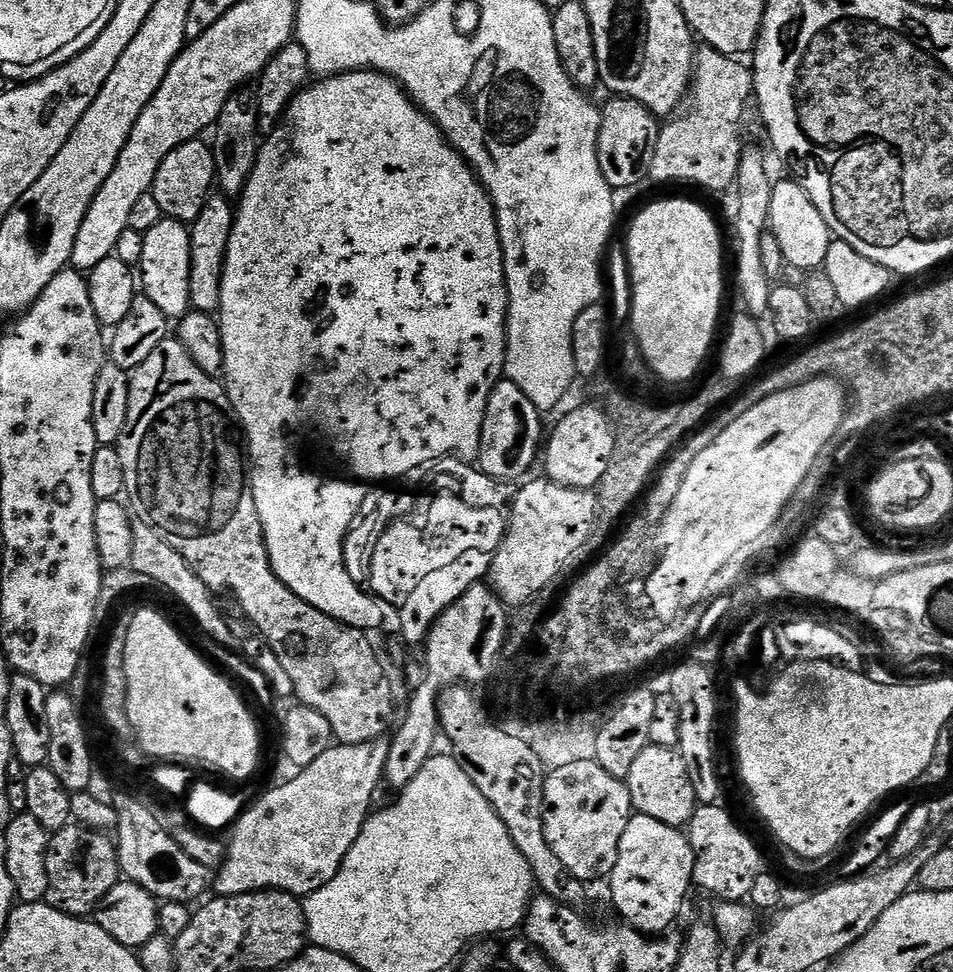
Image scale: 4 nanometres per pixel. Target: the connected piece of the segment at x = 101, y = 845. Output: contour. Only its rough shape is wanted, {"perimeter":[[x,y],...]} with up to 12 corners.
{"perimeter":[[69,824],[49,837],[45,903],[91,915],[121,877],[115,843]]}

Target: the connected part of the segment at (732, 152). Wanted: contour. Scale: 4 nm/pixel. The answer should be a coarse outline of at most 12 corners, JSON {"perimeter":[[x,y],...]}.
{"perimeter":[[696,53],[689,112],[661,127],[648,180],[731,189],[747,63]]}

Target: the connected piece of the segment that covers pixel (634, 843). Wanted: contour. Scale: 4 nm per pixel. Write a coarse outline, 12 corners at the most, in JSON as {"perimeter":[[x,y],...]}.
{"perimeter":[[633,815],[607,877],[619,919],[664,934],[693,887],[681,829]]}

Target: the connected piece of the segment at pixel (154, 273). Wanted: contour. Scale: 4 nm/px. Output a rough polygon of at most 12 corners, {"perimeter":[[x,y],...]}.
{"perimeter":[[190,228],[144,233],[138,284],[179,321],[190,302]]}

